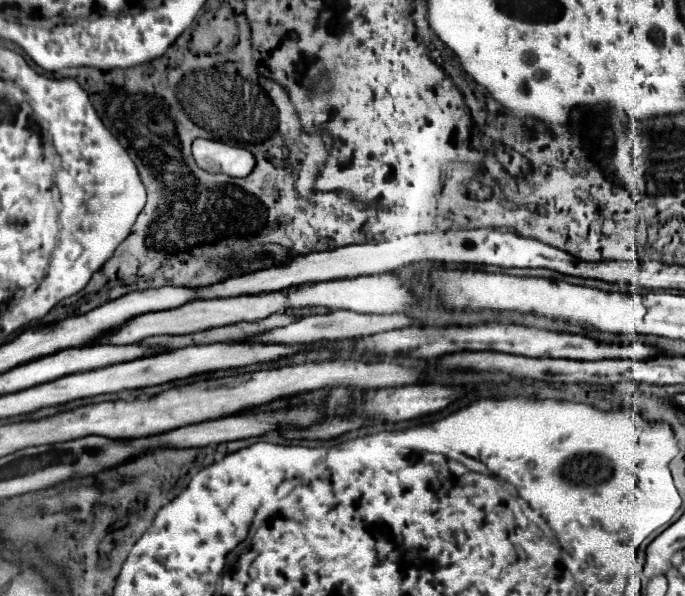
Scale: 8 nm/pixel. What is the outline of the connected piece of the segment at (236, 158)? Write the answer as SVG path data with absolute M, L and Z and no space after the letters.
M194 140L192 142L192 156L196 164L214 174L228 174L228 176L248 176L254 170L254 156L244 146L226 144L220 140Z

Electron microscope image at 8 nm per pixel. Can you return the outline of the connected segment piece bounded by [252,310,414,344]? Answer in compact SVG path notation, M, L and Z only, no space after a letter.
M334 310L328 312L324 316L306 316L300 318L296 322L292 322L290 326L284 328L276 328L272 332L260 334L256 338L252 338L252 342L280 342L280 344L294 344L294 342L314 342L314 340L342 340L342 338L354 338L354 336L368 336L368 334L378 334L378 332L386 332L386 330L396 330L396 328L404 328L404 326L412 326L414 322L404 316L404 314L358 314L352 310Z

